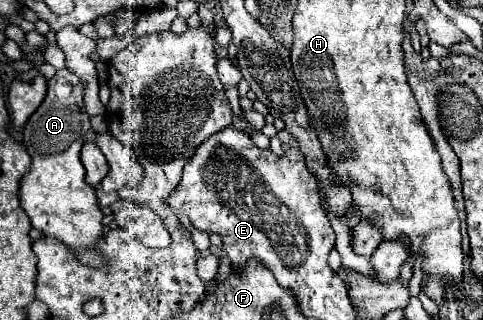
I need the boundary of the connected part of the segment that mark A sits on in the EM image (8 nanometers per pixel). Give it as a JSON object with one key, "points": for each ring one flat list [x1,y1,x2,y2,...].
{"points":[[59,69,47,85,45,101,23,129,23,143,31,155,31,169,21,179,21,207,35,229,67,245,83,265,107,269,107,255,97,249,97,243,105,237,97,189,85,181,85,169,79,159,85,131,89,131,89,115,83,107,85,85,69,69]]}

